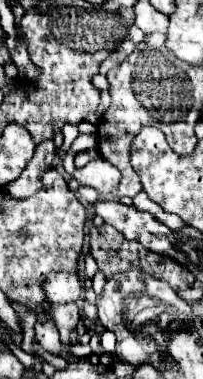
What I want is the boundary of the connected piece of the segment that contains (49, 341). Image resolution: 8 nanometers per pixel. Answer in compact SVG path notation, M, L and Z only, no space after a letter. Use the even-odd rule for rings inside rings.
M36 323L35 338L50 355L60 355L61 342L54 323Z

